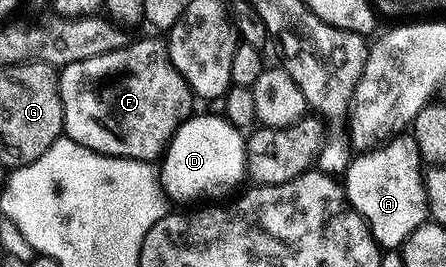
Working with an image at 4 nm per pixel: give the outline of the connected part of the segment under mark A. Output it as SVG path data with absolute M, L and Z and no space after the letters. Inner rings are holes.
M409 134L390 137L383 145L356 155L343 174L347 201L364 219L382 249L398 249L423 222L428 221L429 190L417 144Z

